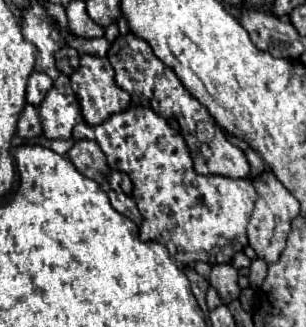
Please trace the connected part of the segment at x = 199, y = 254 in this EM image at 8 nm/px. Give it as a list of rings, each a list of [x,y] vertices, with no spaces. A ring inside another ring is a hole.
[[[131,106],[125,112],[113,114],[99,126],[77,124],[73,128],[73,138],[97,140],[109,168],[129,174],[133,198],[139,212],[145,214],[141,240],[167,246],[171,260],[179,268],[199,260],[207,264],[227,264],[235,252],[247,246],[245,228],[257,200],[251,180],[197,174],[183,136],[153,110]]]

